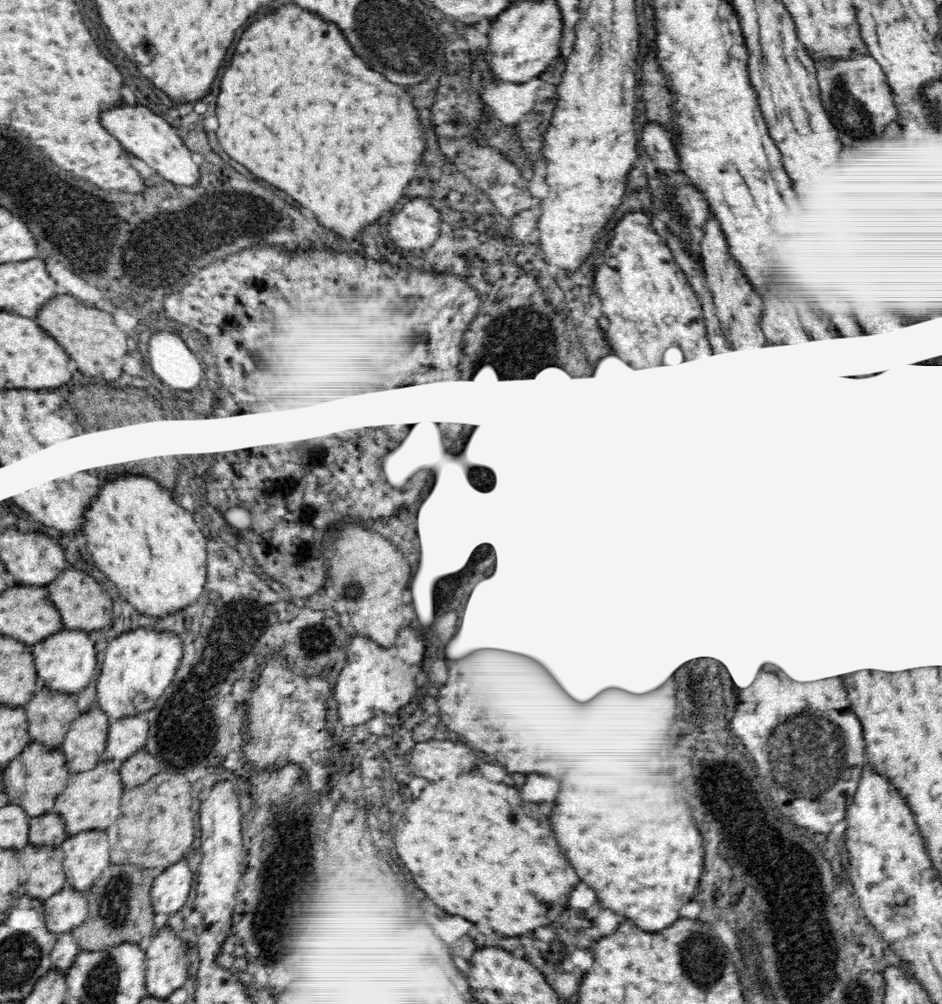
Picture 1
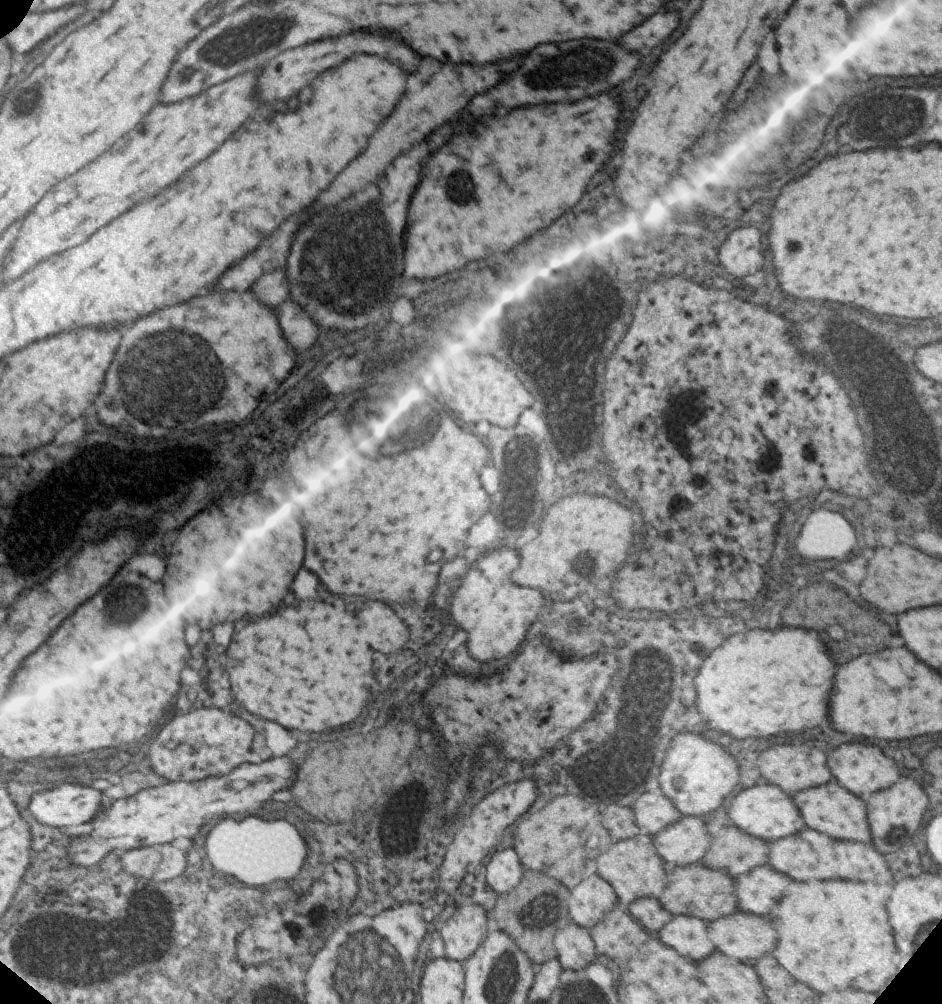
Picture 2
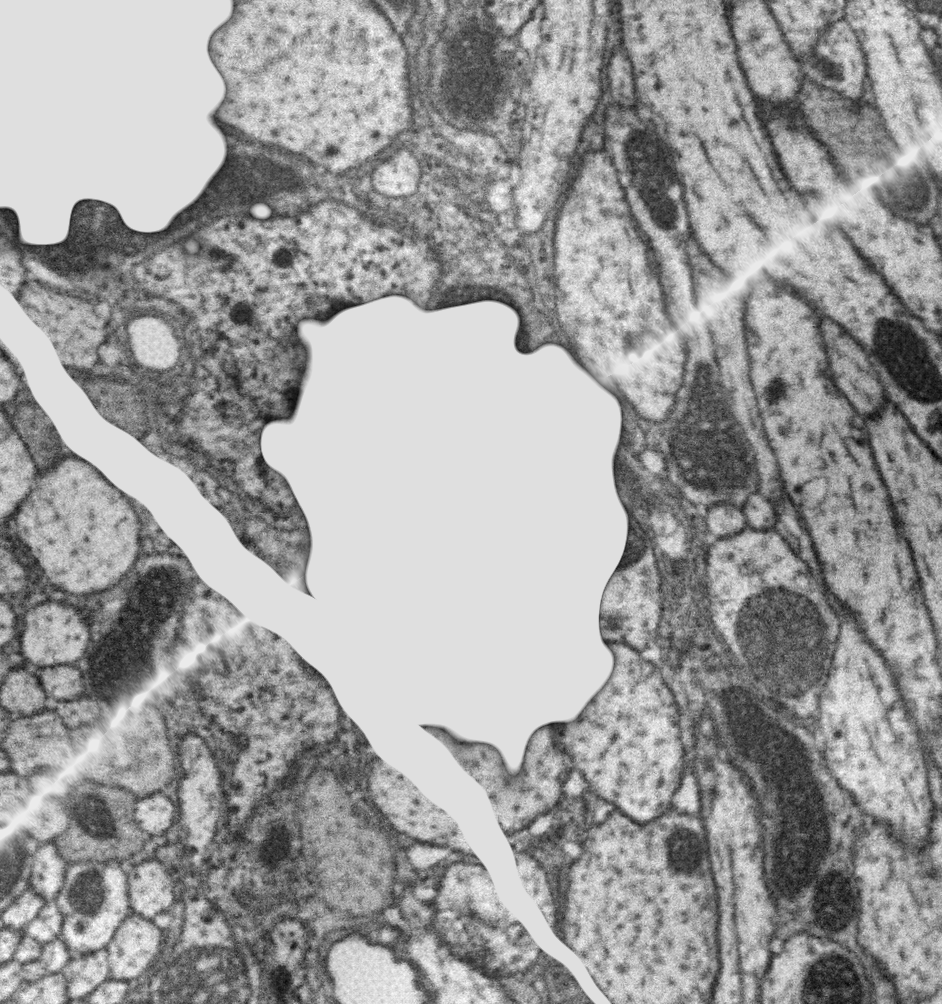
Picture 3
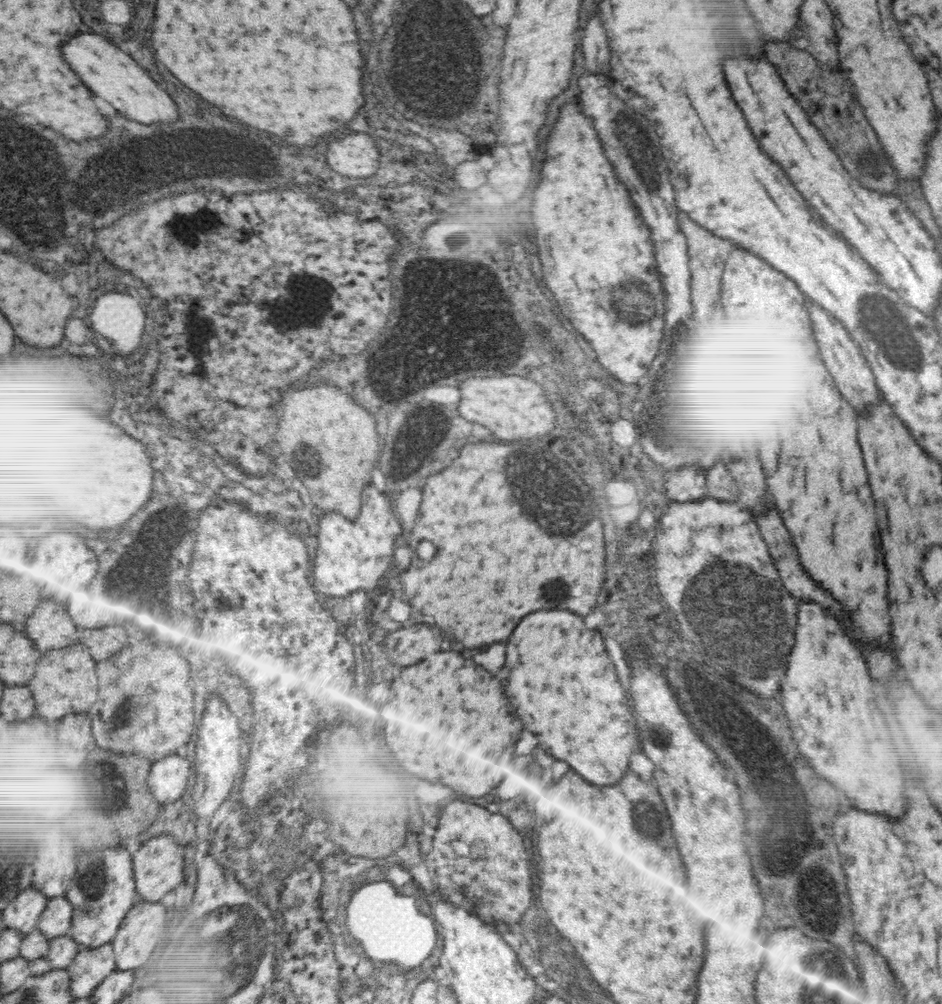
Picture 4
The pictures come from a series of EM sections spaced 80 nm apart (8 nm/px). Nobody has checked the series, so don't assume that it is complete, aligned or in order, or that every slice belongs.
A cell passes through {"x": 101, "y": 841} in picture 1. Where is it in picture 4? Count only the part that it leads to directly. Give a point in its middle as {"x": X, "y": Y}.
{"x": 75, "y": 742}

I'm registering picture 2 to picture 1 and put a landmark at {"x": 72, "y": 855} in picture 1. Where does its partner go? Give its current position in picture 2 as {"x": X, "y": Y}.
{"x": 608, "y": 906}

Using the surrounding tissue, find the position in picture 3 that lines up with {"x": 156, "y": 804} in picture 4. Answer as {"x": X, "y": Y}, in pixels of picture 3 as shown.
{"x": 146, "y": 838}

